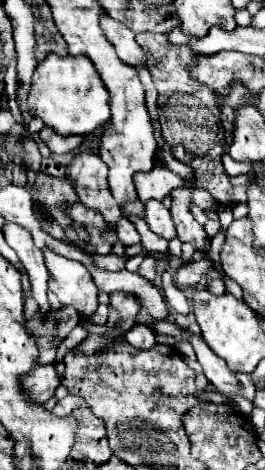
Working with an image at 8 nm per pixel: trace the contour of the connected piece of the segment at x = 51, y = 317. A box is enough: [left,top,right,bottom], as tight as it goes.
[25,296,81,364]

